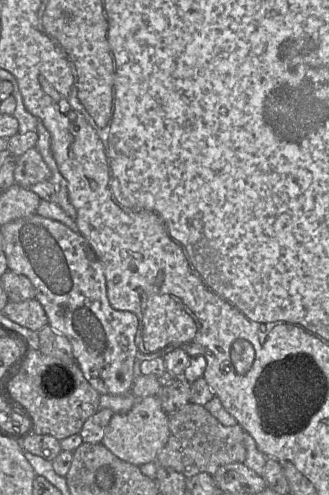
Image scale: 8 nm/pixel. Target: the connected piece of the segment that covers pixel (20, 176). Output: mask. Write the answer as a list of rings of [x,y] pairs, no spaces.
[[[33,147],[17,158],[14,170],[15,184],[29,188],[30,186],[44,181],[50,181],[51,170],[42,156]]]

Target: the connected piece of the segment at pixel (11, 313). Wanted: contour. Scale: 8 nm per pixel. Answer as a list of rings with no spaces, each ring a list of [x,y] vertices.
[[[36,298],[23,302],[9,301],[1,312],[11,321],[37,332],[49,324],[44,308]]]

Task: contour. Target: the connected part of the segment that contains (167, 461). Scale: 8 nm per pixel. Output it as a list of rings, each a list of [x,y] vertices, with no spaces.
[[[188,403],[180,410],[169,413],[168,426],[169,438],[155,462],[172,468],[186,478],[201,472],[214,475],[220,467],[244,463],[246,459],[244,429],[238,423],[233,426],[221,424],[203,405]]]

